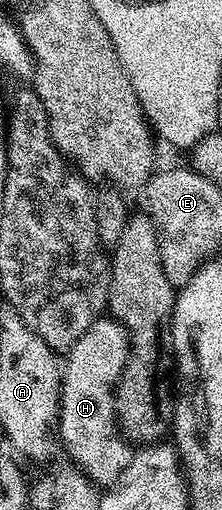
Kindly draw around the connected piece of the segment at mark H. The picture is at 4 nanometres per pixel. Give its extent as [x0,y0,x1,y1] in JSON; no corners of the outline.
[57,318,133,486]

